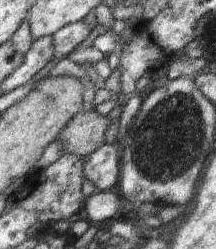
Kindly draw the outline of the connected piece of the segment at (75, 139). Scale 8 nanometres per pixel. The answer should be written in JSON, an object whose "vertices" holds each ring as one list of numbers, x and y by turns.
{"vertices":[[78,112,57,139,62,141,64,153,84,157,104,144,104,131,109,125,110,120,98,112]]}

